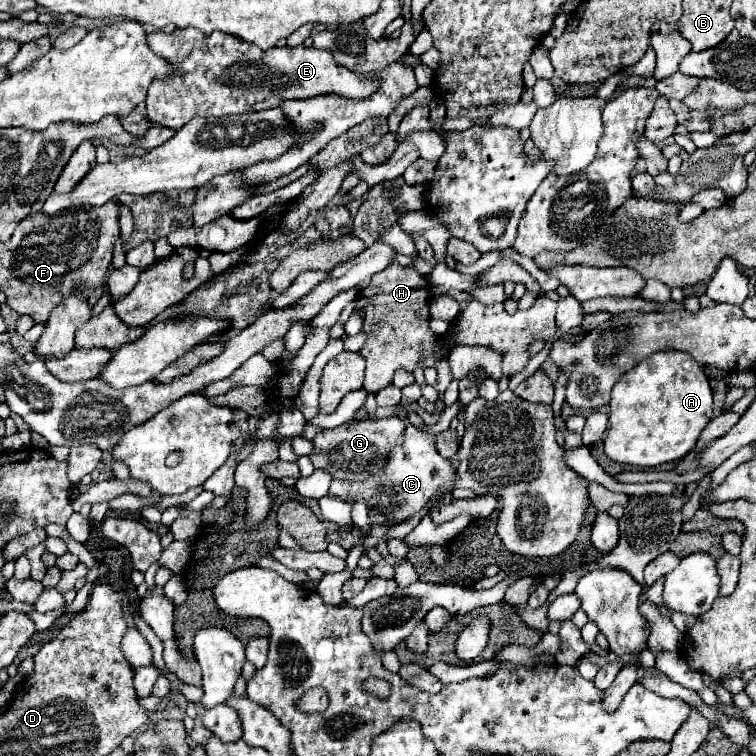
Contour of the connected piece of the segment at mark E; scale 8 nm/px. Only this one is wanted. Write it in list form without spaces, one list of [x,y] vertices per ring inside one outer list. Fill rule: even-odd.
[[[176,29],[174,33],[150,33],[148,43],[152,51],[162,55],[168,63],[178,67],[176,75],[168,81],[154,81],[150,85],[146,107],[148,117],[152,123],[180,129],[184,123],[188,123],[192,117],[222,117],[222,115],[234,115],[234,113],[250,113],[250,111],[264,111],[280,107],[286,99],[310,99],[318,95],[340,95],[346,99],[366,99],[374,91],[378,91],[380,81],[376,77],[366,77],[348,71],[346,67],[338,65],[328,49],[316,49],[316,47],[270,47],[262,51],[260,47],[248,45],[242,39],[236,39],[234,35],[226,35],[222,31],[212,31],[210,35],[204,35],[198,29]]]

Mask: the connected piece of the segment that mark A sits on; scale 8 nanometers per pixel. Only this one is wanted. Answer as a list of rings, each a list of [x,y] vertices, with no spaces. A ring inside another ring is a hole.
[[[658,351],[636,367],[632,367],[612,389],[610,399],[610,425],[604,439],[606,455],[616,463],[636,467],[658,467],[664,463],[680,461],[688,451],[694,449],[702,429],[712,419],[712,391],[704,367],[684,351]]]

